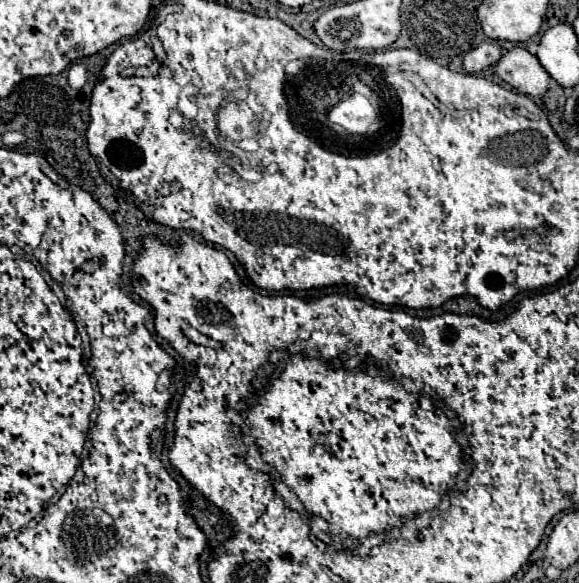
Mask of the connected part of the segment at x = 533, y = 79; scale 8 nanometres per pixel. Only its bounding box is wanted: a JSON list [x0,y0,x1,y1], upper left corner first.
[492,47,550,97]

